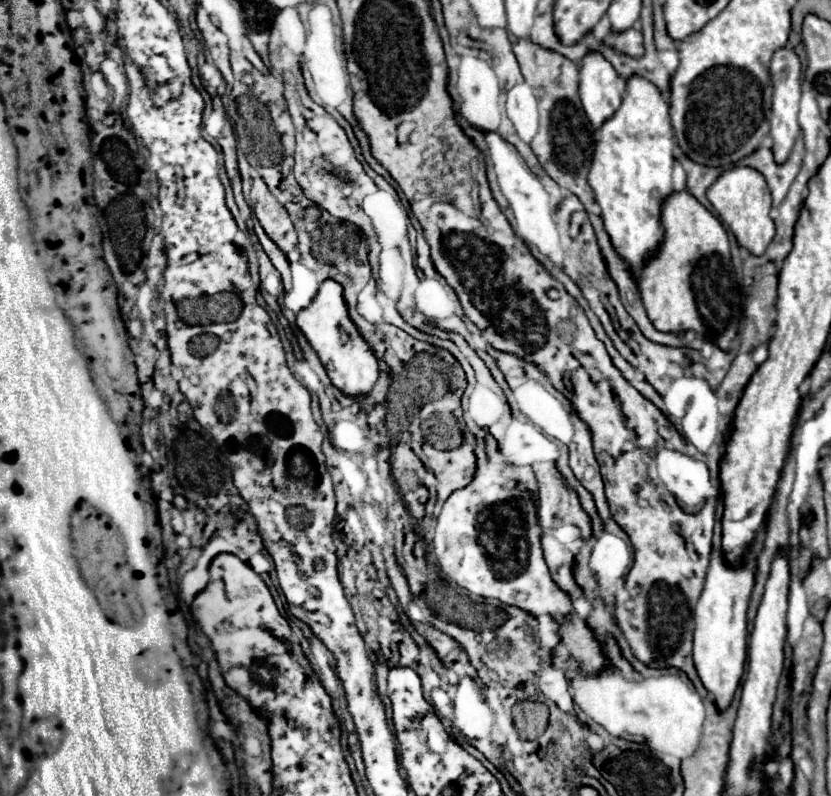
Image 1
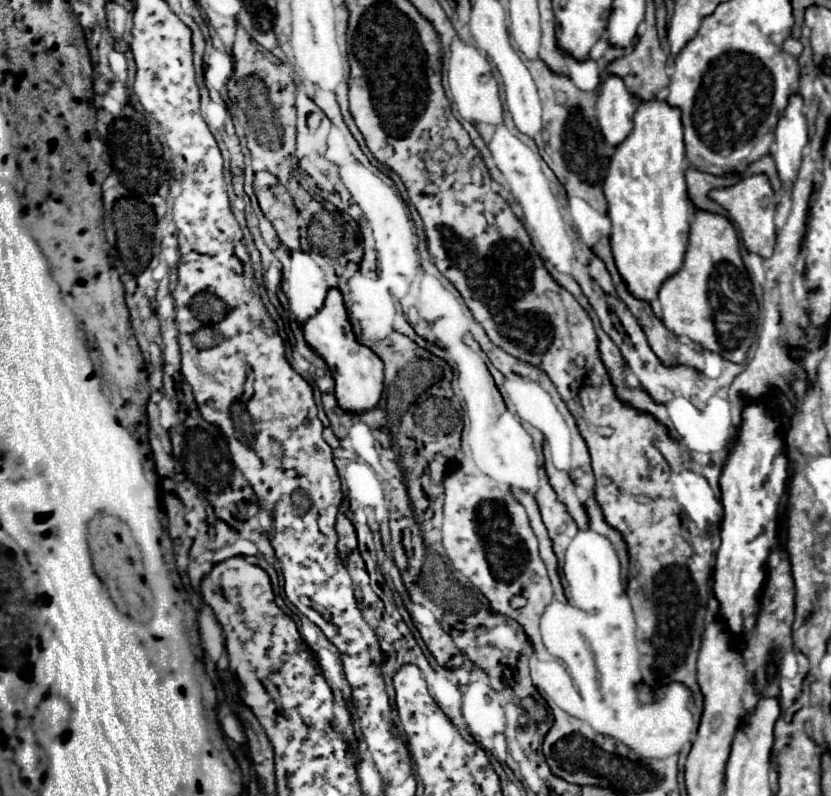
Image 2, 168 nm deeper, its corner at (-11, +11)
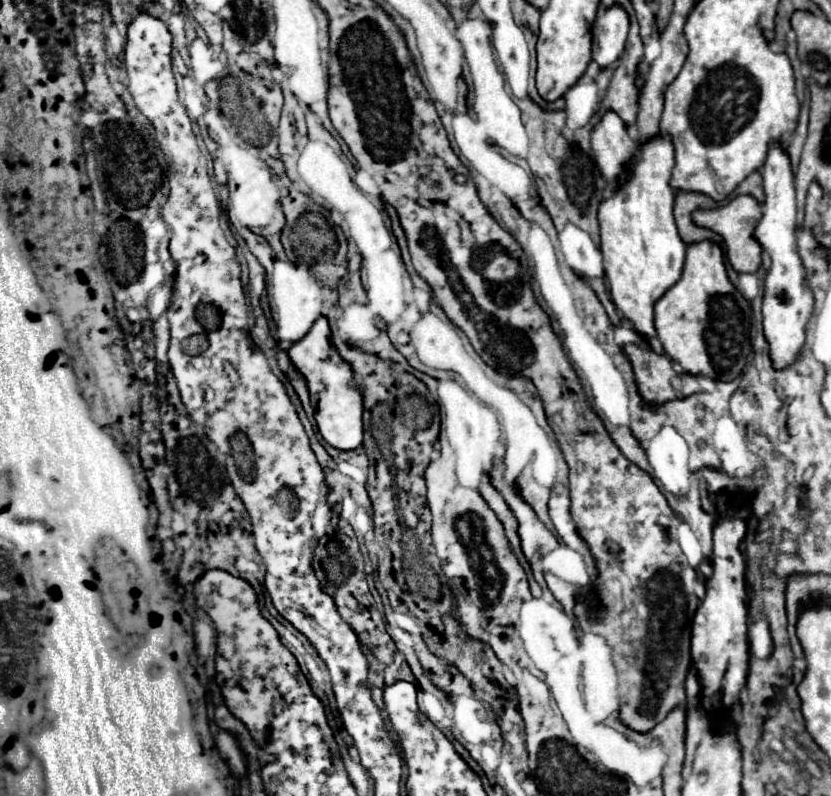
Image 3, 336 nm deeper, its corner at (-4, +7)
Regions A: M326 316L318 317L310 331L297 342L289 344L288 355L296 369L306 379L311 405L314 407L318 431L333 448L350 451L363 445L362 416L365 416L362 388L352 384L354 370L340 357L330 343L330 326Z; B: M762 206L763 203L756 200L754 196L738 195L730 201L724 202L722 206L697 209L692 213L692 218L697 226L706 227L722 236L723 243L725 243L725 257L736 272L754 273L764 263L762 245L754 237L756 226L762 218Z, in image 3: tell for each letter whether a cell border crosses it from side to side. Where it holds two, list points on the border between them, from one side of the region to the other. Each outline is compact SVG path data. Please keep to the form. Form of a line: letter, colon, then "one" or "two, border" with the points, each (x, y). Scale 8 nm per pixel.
A: one
B: one

